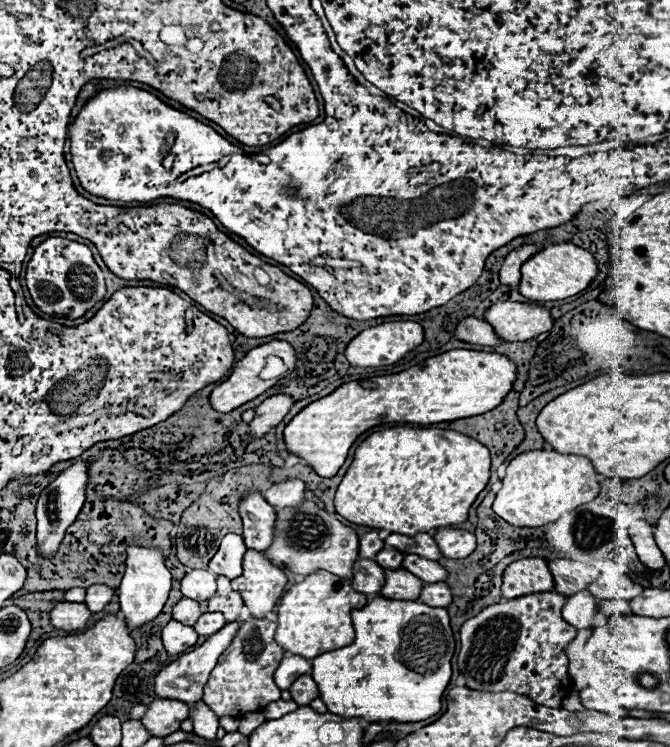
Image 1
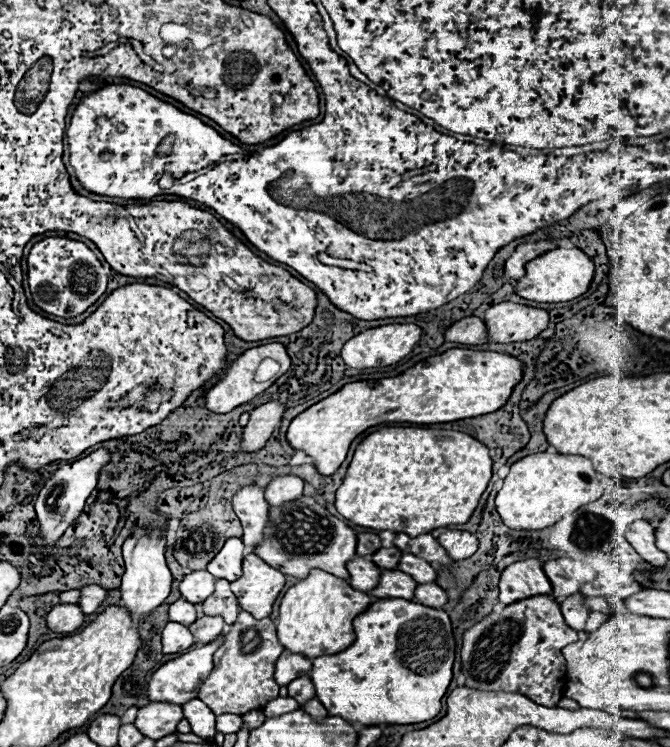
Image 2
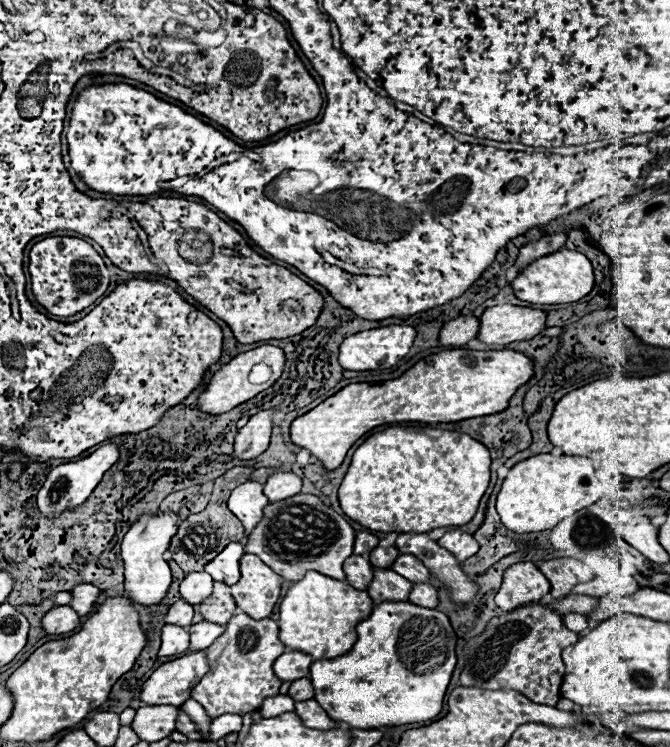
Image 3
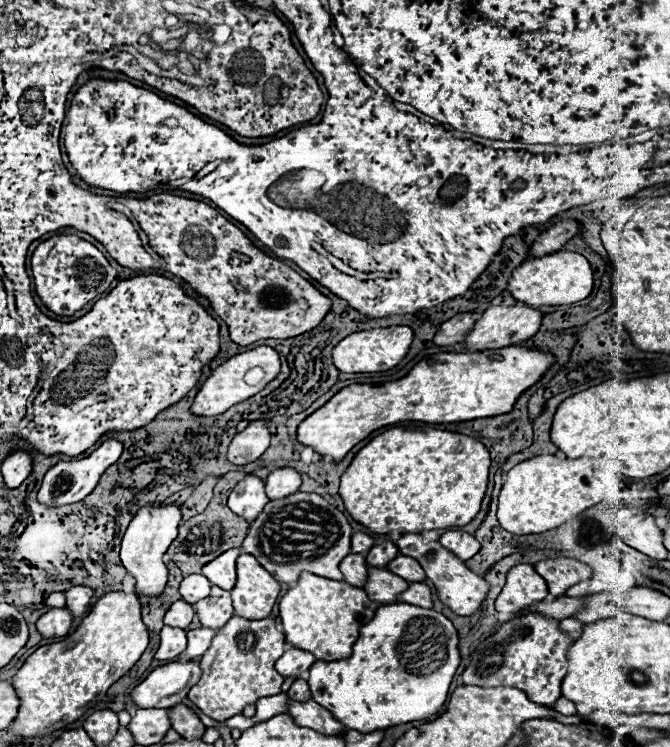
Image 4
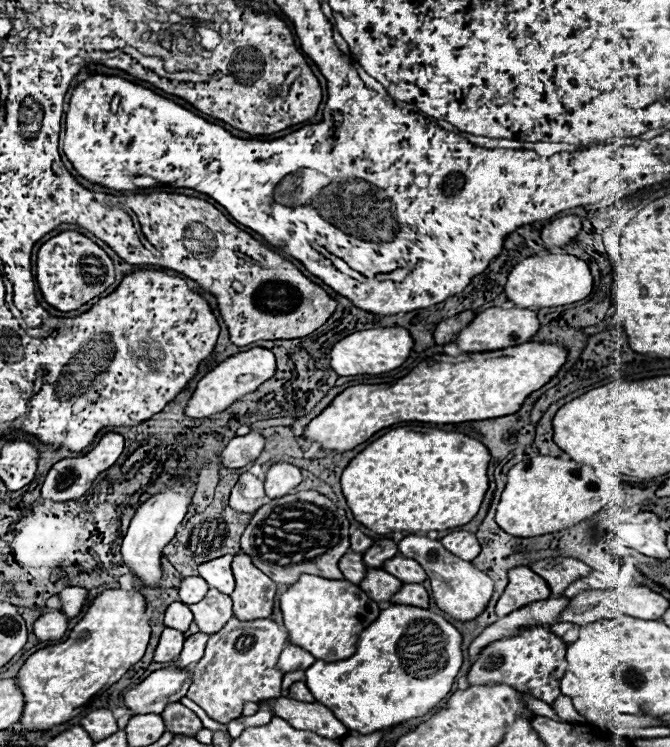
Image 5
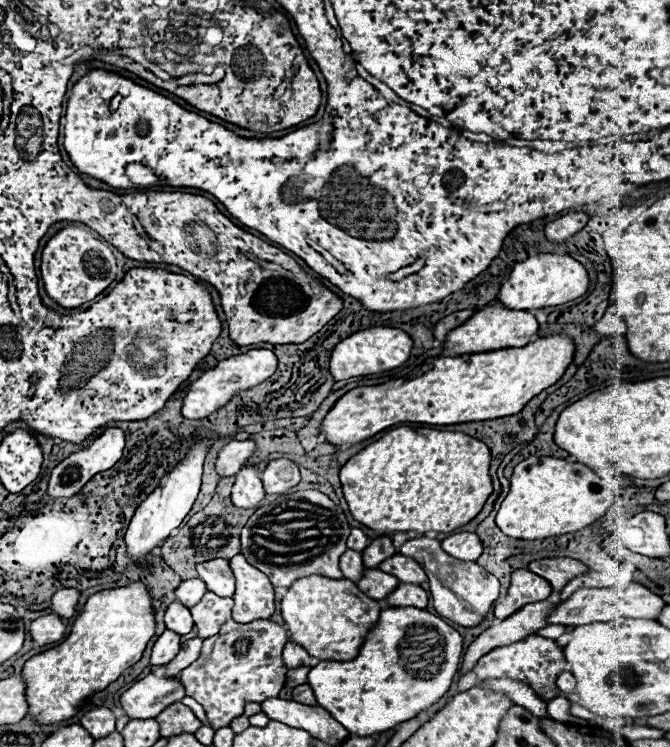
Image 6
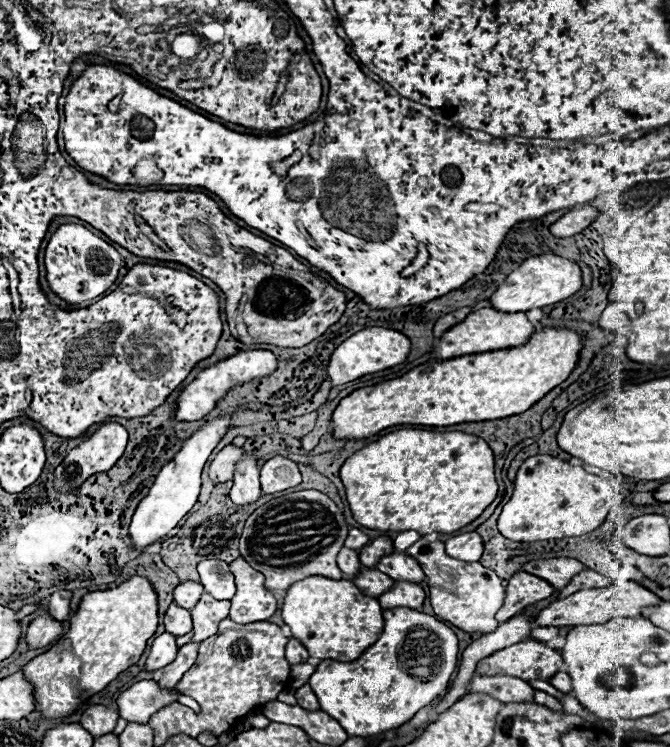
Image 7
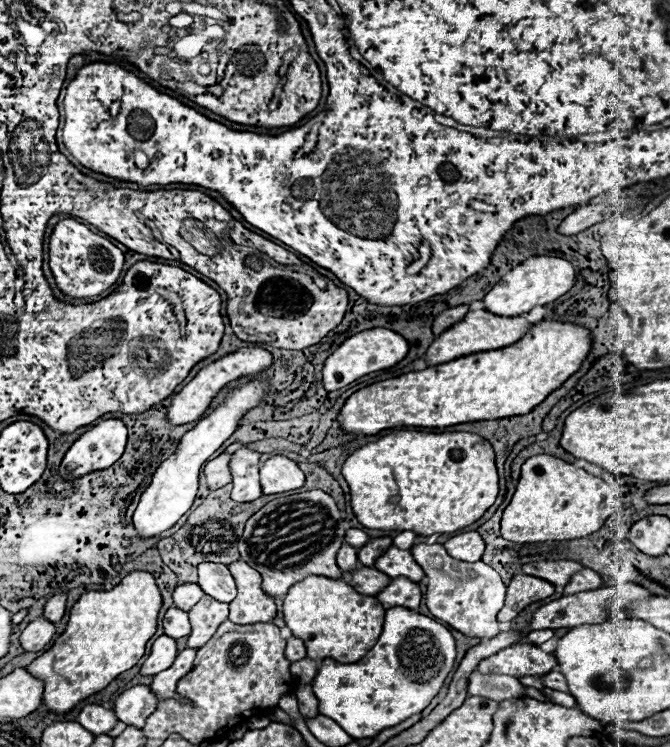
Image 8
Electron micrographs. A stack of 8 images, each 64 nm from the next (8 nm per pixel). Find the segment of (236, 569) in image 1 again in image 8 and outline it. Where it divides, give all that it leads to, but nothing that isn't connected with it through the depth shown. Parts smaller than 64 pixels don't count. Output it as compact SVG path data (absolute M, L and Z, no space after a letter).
M202 562L198 566L198 574L200 574L200 588L212 596L218 602L232 602L236 596L236 586L234 586L234 578L228 572L226 564L214 564L214 562Z

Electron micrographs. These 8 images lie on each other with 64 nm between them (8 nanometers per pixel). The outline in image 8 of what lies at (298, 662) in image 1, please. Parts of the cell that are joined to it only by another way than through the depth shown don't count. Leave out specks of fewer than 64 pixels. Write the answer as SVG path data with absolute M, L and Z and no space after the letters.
M288 638L288 646L286 646L286 658L290 662L298 662L302 658L306 658L306 646L300 638Z

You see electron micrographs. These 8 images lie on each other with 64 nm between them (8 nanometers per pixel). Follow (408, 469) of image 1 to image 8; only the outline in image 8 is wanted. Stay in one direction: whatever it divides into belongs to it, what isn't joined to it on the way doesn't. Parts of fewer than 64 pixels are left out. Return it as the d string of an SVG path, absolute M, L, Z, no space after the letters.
M401 430L358 448L342 466L358 522L372 530L448 534L474 524L498 496L490 442L470 432Z

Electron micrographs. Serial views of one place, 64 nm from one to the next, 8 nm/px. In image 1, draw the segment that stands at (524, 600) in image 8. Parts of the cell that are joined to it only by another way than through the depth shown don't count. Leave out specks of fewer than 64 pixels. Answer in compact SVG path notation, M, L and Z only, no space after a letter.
M522 558L504 570L502 596L516 598L532 592L552 592L554 578L544 558Z

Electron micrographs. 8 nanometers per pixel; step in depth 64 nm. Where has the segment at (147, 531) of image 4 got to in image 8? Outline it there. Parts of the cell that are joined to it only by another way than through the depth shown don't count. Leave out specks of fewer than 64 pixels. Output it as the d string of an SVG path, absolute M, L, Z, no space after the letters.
M252 380L252 382L246 382L242 386L236 386L228 394L226 402L222 402L214 412L200 418L198 424L188 434L184 434L184 438L180 440L176 452L168 460L164 460L158 466L158 470L154 472L152 482L146 488L146 492L142 494L142 498L138 502L138 508L134 512L132 524L134 524L134 528L136 528L136 532L138 532L138 536L142 540L158 536L158 534L170 530L190 510L190 506L194 504L196 492L198 492L198 476L200 476L200 470L202 470L204 462L240 426L238 422L240 422L242 414L260 404L264 394L266 394L266 382L264 380Z

